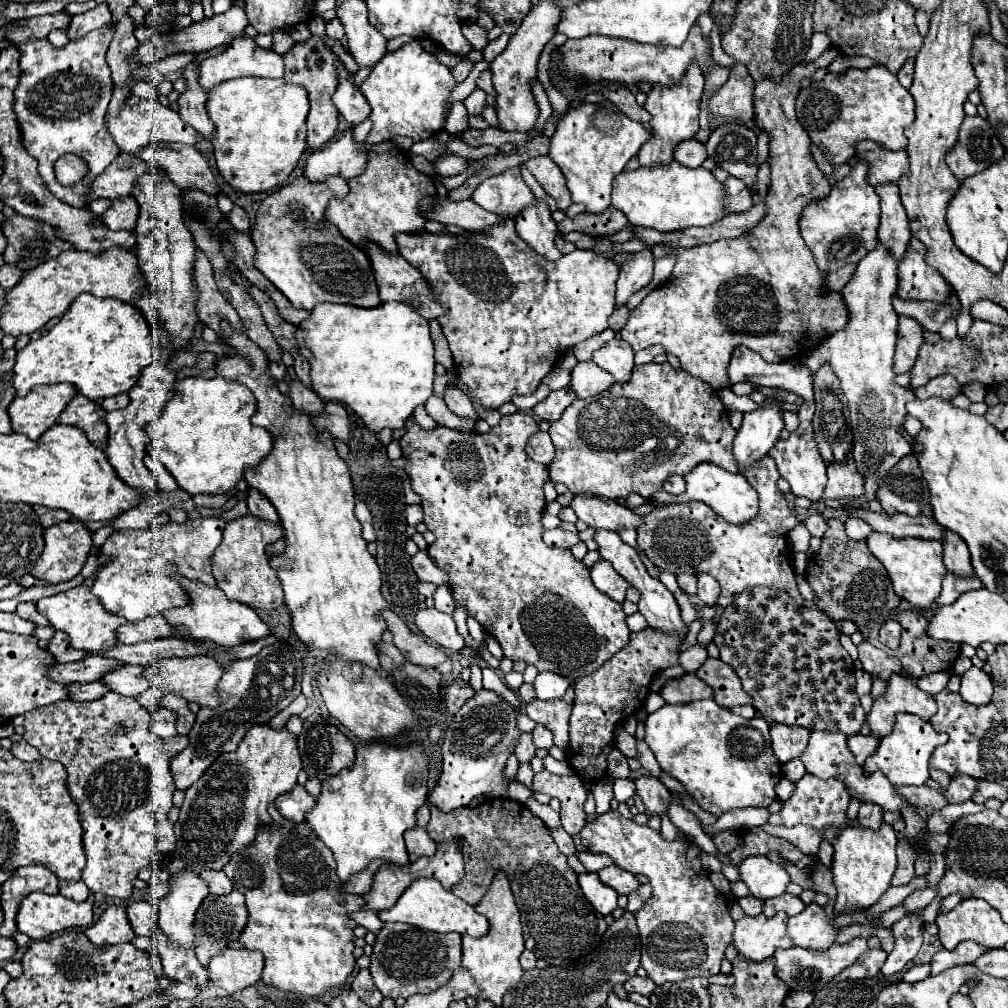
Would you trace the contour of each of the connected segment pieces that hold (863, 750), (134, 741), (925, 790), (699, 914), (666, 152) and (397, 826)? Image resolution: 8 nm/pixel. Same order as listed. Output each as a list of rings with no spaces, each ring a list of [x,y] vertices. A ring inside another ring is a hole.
[[[855,734],[855,736],[849,736],[847,738],[847,746],[849,750],[853,752],[857,764],[863,764],[867,756],[871,756],[877,748],[879,740],[875,736],[861,736],[861,734]]]
[[[107,692],[103,698],[89,704],[59,700],[49,706],[35,708],[23,716],[23,740],[35,746],[43,758],[57,760],[67,770],[67,786],[71,798],[79,806],[79,818],[83,826],[83,850],[87,856],[81,880],[91,892],[101,892],[111,898],[127,900],[133,892],[131,882],[137,878],[137,872],[149,866],[153,860],[161,860],[167,852],[175,850],[173,824],[167,820],[167,812],[173,806],[171,798],[175,792],[175,784],[169,772],[169,760],[187,746],[189,738],[179,734],[173,738],[155,736],[151,730],[149,710],[137,704],[133,698],[119,696],[115,692]]]
[[[897,786],[897,790],[899,796],[907,798],[909,802],[917,802],[917,806],[925,806],[933,810],[941,810],[943,806],[947,806],[945,796],[929,786]]]
[[[609,810],[587,822],[581,830],[581,838],[593,844],[593,852],[611,856],[619,870],[645,874],[649,878],[653,894],[645,906],[635,912],[635,920],[643,948],[641,966],[655,984],[661,986],[665,982],[719,974],[721,958],[731,942],[733,920],[723,894],[715,890],[707,870],[703,870],[701,882],[701,848],[693,840],[683,836],[675,842],[663,842],[659,832],[623,818],[617,810]]]
[[[689,66],[683,82],[679,86],[653,86],[647,94],[645,108],[651,112],[651,126],[653,138],[645,142],[637,154],[641,166],[655,166],[655,164],[669,164],[673,160],[673,150],[679,142],[693,138],[699,132],[699,102],[703,94],[703,72],[699,66]]]
[[[361,744],[357,746],[357,760],[351,770],[343,770],[335,778],[327,778],[321,786],[321,794],[317,798],[317,806],[307,812],[307,822],[313,832],[333,850],[337,862],[337,876],[341,882],[347,882],[353,874],[361,872],[371,860],[385,858],[393,864],[407,866],[407,848],[403,842],[403,834],[407,828],[415,828],[415,812],[427,802],[427,780],[429,780],[429,764],[431,758],[425,754],[421,744],[409,746],[389,746],[389,744]]]

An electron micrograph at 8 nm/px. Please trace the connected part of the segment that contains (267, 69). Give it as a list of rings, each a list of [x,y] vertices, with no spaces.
[[[235,38],[225,52],[201,62],[201,86],[205,90],[221,84],[229,78],[261,76],[261,78],[283,78],[283,58],[267,48],[257,46],[251,38]]]

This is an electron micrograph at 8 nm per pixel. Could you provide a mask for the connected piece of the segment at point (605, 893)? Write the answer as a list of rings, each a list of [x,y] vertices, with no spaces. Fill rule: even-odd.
[[[583,872],[579,874],[579,886],[585,894],[585,898],[591,902],[591,906],[601,912],[603,916],[611,914],[617,908],[617,892],[609,886],[605,886],[599,880],[597,872]]]

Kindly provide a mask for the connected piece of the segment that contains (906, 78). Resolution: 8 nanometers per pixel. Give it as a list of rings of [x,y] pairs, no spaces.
[[[907,62],[907,64],[897,72],[897,78],[899,78],[901,86],[909,88],[911,82],[913,82],[913,62]]]

